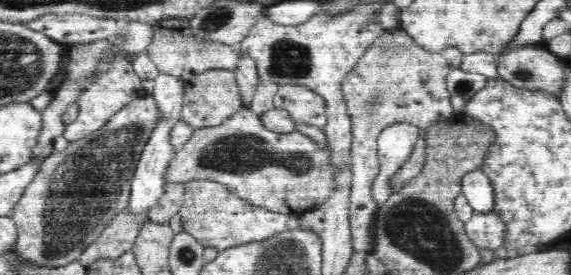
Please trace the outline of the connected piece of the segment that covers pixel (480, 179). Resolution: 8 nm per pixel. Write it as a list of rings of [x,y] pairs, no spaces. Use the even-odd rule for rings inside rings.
[[[481,169],[467,173],[461,181],[462,194],[476,213],[493,212],[495,192],[489,178]]]

